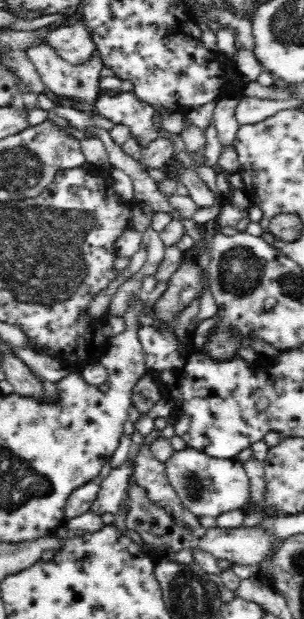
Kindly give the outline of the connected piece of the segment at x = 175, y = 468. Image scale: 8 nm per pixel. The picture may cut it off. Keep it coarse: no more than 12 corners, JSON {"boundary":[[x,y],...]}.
{"boundary":[[185,448],[165,466],[196,516],[249,503],[250,477],[236,459]]}

